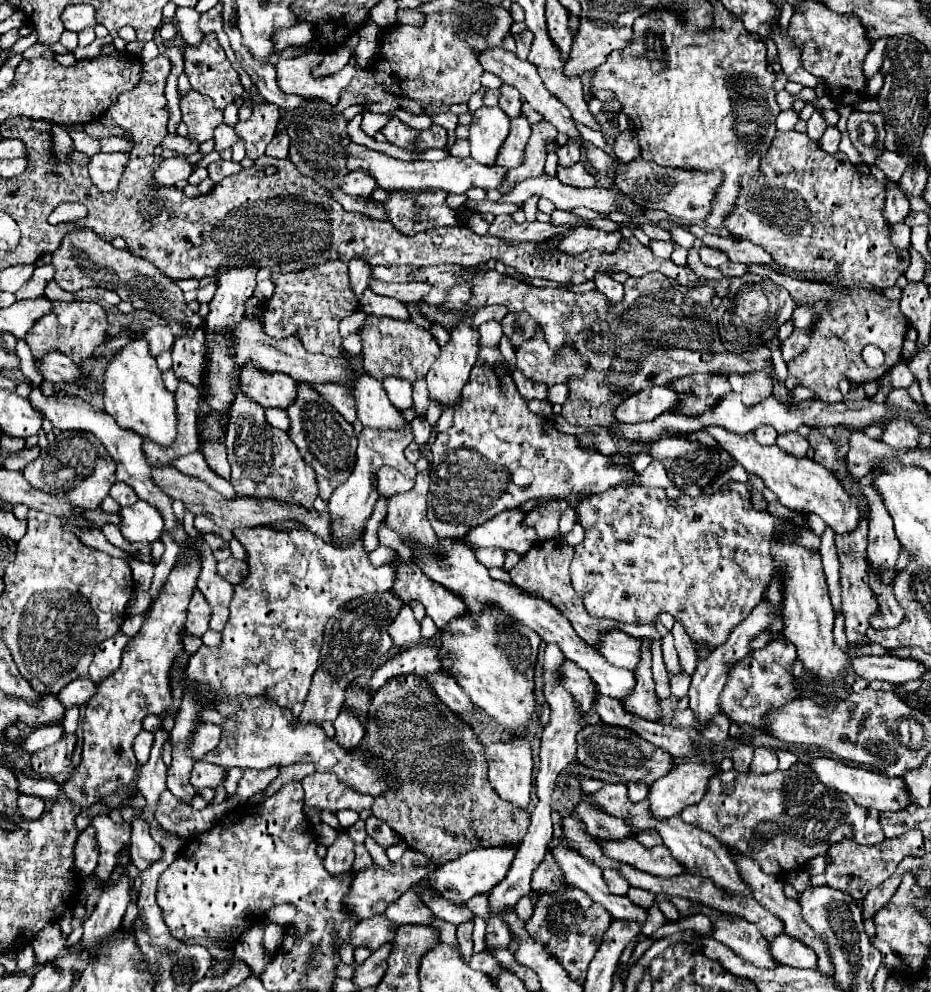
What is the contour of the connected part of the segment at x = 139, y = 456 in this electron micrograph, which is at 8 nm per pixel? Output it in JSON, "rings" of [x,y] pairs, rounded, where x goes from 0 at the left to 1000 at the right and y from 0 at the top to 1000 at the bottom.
{"rings":[[[38,391],[33,395],[31,403],[50,423],[55,423],[55,427],[59,431],[63,431],[63,433],[89,433],[89,435],[102,438],[111,446],[115,456],[121,460],[121,464],[126,466],[126,482],[141,488],[151,504],[160,506],[162,510],[169,510],[169,514],[173,514],[173,520],[177,520],[177,534],[182,534],[182,538],[186,538],[186,544],[194,550],[194,554],[199,552],[199,546],[203,546],[203,542],[186,518],[186,512],[184,512],[186,502],[182,502],[177,496],[169,494],[169,490],[164,488],[164,482],[160,482],[162,470],[156,464],[156,458],[151,454],[151,442],[147,442],[147,438],[143,438],[141,433],[130,433],[130,429],[126,429],[126,425],[121,425],[121,421],[117,417],[102,413],[98,407],[93,407],[85,399],[68,399],[68,401],[55,399],[55,401],[50,401],[50,399],[46,399],[46,395],[42,391]]]}

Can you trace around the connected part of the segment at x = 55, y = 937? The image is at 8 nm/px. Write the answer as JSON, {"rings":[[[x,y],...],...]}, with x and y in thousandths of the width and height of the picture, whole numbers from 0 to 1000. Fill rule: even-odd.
{"rings":[[[50,931],[35,948],[35,960],[38,960],[38,972],[44,974],[48,970],[53,970],[55,966],[59,966],[63,960],[68,960],[70,954],[70,946],[66,944],[63,931]]]}

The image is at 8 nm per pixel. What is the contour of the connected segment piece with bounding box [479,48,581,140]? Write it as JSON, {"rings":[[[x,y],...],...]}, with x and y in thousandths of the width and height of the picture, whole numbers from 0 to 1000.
{"rings":[[[530,48],[530,50],[517,52],[517,54],[515,54],[515,63],[517,63],[517,67],[519,67],[521,73],[527,73],[527,75],[536,77],[542,85],[553,87],[553,89],[560,93],[560,97],[564,99],[564,103],[566,103],[575,113],[579,113],[588,123],[592,123],[600,133],[609,135],[611,139],[624,141],[624,137],[622,137],[622,133],[620,133],[620,129],[618,129],[618,125],[615,125],[615,119],[613,119],[611,111],[609,111],[603,103],[598,103],[598,99],[596,99],[594,95],[590,95],[590,91],[585,91],[585,87],[583,87],[579,75],[577,75],[577,69],[575,69],[573,65],[568,65],[566,60],[557,60],[551,52],[545,52],[545,50],[540,50],[540,48]]]}

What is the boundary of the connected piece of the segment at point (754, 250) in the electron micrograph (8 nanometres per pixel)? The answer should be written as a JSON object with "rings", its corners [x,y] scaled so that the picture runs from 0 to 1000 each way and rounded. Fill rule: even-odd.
{"rings":[[[742,228],[740,232],[747,240],[751,240],[757,248],[766,248],[777,252],[785,264],[794,264],[794,266],[830,266],[830,260],[826,254],[817,252],[815,248],[811,248],[809,244],[800,242],[800,240],[792,240],[792,238],[774,238],[768,234],[759,234],[755,228]]]}

